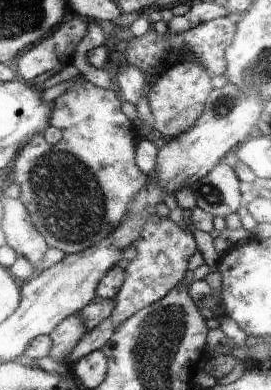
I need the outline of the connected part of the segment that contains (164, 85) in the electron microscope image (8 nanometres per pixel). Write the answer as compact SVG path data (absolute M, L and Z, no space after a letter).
M177 63L148 85L149 106L155 119L155 127L165 140L178 137L195 126L195 121L202 117L209 93L214 89L212 79L203 67L196 63Z

